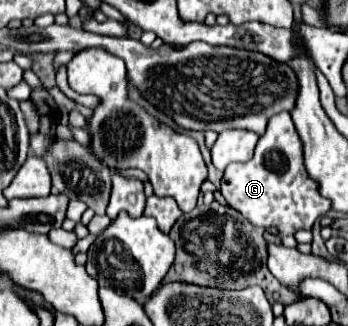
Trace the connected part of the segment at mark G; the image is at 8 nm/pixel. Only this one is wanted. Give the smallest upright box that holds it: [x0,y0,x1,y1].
[220,111,332,235]

